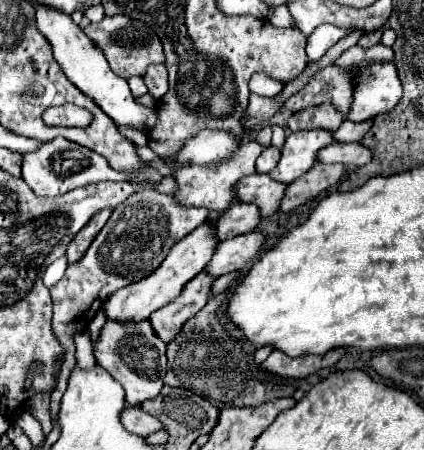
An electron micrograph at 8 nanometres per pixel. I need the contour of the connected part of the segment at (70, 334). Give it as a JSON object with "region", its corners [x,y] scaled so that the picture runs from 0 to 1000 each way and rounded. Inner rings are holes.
{"region":[[[370,424],[314,429],[304,442],[295,442],[295,451],[285,451],[285,460],[267,464],[257,491],[219,531],[196,576],[167,584],[149,620],[120,638],[125,713],[134,713],[134,753],[153,771],[153,802],[139,829],[134,864],[120,873],[120,896],[116,896],[120,931],[134,931],[134,904],[144,896],[144,878],[153,873],[163,833],[177,816],[179,773],[172,749],[196,731],[205,731],[210,713],[238,687],[243,669],[257,664],[257,656],[361,607],[394,571],[399,553],[488,487],[493,487],[493,469],[436,464],[417,456],[399,433]]]}

